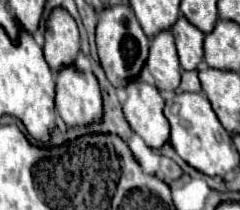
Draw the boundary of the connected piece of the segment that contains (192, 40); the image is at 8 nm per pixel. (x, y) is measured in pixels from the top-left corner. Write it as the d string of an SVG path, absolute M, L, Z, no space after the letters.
M181 17L173 25L171 33L175 37L181 67L185 71L197 69L199 63L203 61L203 39L205 39L205 35L197 27L193 27L185 17Z

